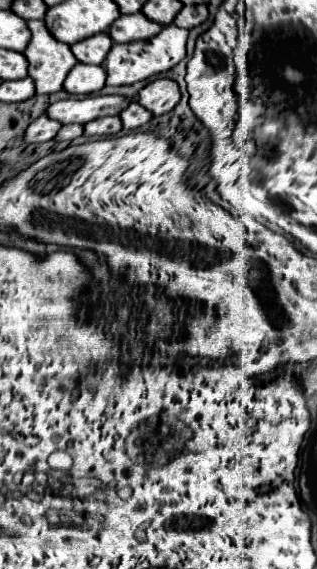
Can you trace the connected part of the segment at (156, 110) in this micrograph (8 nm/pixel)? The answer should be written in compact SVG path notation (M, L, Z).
M155 79L139 91L137 103L143 105L153 115L169 113L179 103L179 87L171 79Z

